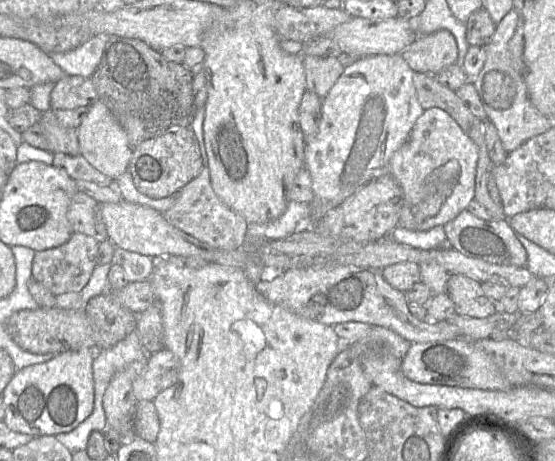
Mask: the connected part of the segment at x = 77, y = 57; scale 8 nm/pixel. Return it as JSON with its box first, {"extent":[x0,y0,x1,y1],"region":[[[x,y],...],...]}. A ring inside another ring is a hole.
{"extent":[48,34,110,78],"region":[[[107,34],[95,35],[71,51],[48,55],[66,75],[91,78],[101,62],[109,38],[110,36]]]}

